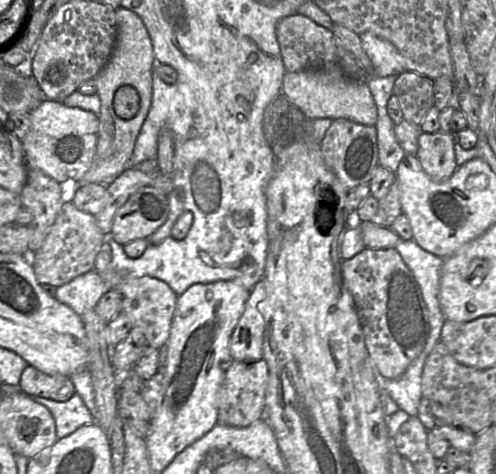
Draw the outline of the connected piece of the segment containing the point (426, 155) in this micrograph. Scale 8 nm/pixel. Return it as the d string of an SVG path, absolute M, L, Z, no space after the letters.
M441 131L422 132L419 135L415 156L433 181L443 181L457 169L454 142L455 139L450 133Z

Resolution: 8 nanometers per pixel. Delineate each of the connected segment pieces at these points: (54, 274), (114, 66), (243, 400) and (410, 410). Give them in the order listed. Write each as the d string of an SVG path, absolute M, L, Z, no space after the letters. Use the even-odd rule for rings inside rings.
M70 200L65 201L43 244L30 256L36 281L57 288L93 270L96 256L106 239L94 215L77 209Z
M116 10L117 37L112 55L94 78L101 101L96 153L92 165L78 185L108 185L128 168L136 139L149 112L152 101L155 57L150 35L142 19L133 11Z
M263 358L254 362L231 361L218 391L217 423L231 427L247 427L264 418L268 377L268 366Z
M421 353L398 378L379 377L381 392L388 394L411 417L418 415L422 398L421 375L426 357L427 353Z

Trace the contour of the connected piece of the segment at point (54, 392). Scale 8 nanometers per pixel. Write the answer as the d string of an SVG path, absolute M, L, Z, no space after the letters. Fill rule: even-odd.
M28 365L22 372L19 387L30 396L65 402L74 394L75 389L69 377L48 375Z

